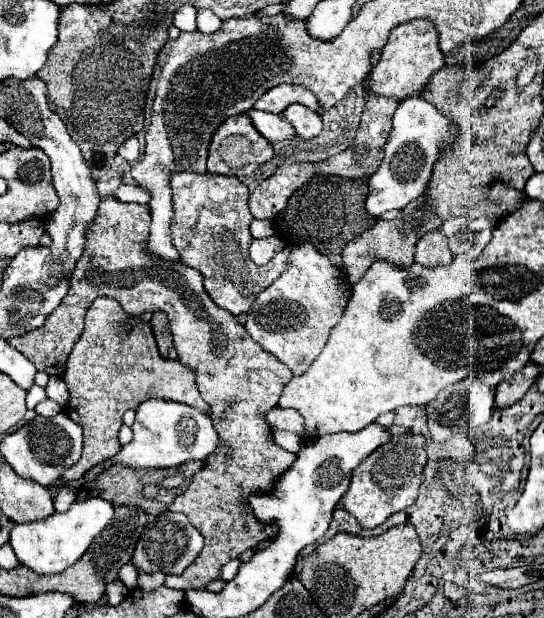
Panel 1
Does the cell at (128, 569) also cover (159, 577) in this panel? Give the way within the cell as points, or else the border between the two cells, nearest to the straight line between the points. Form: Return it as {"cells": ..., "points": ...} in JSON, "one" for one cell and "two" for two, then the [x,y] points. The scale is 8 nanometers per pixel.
{"cells":"two","points":[[138,587],[137,578],[140,572]]}

